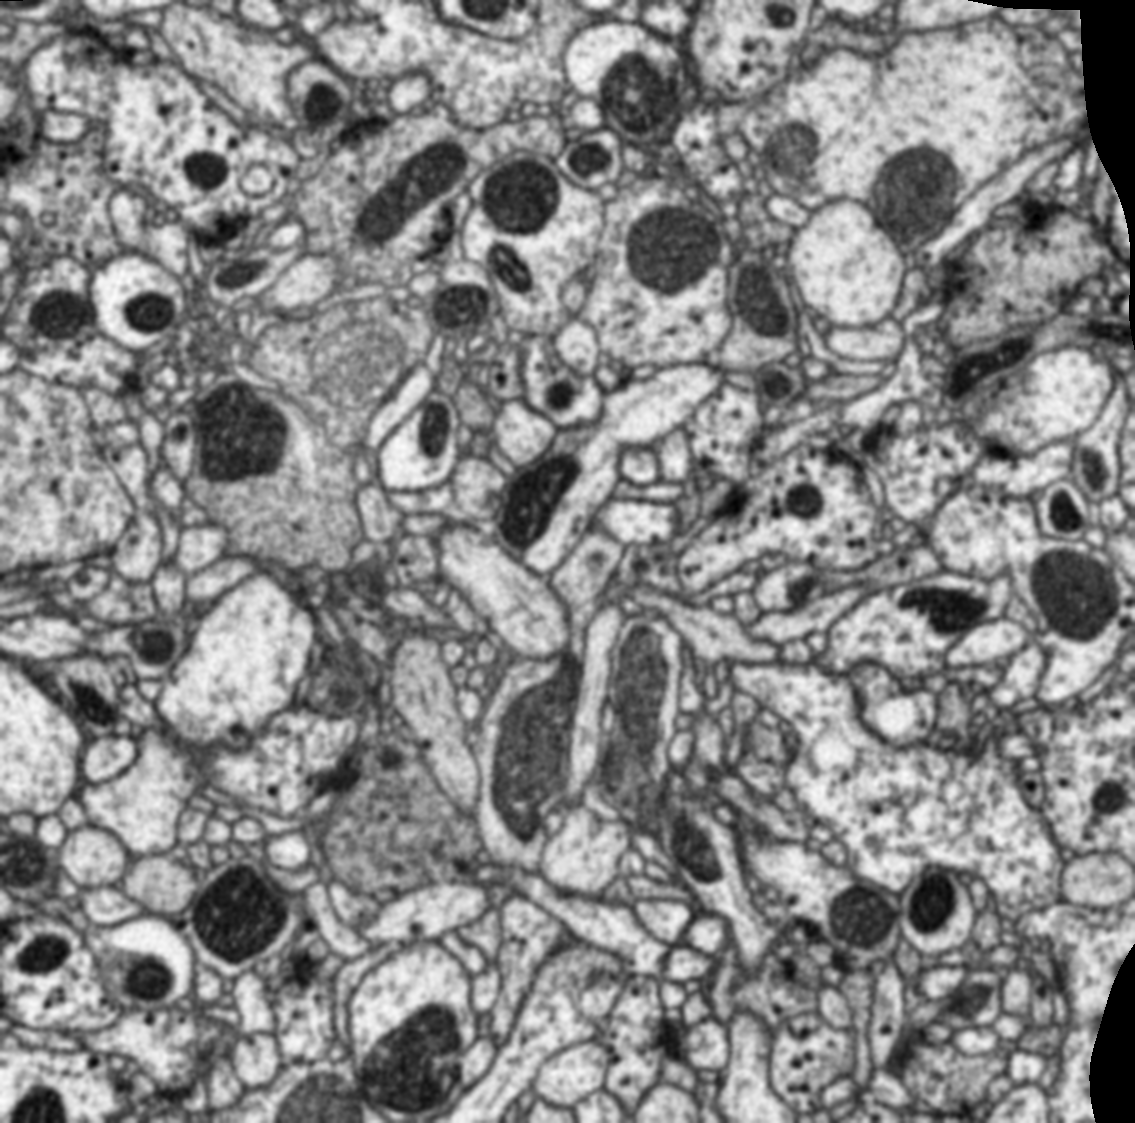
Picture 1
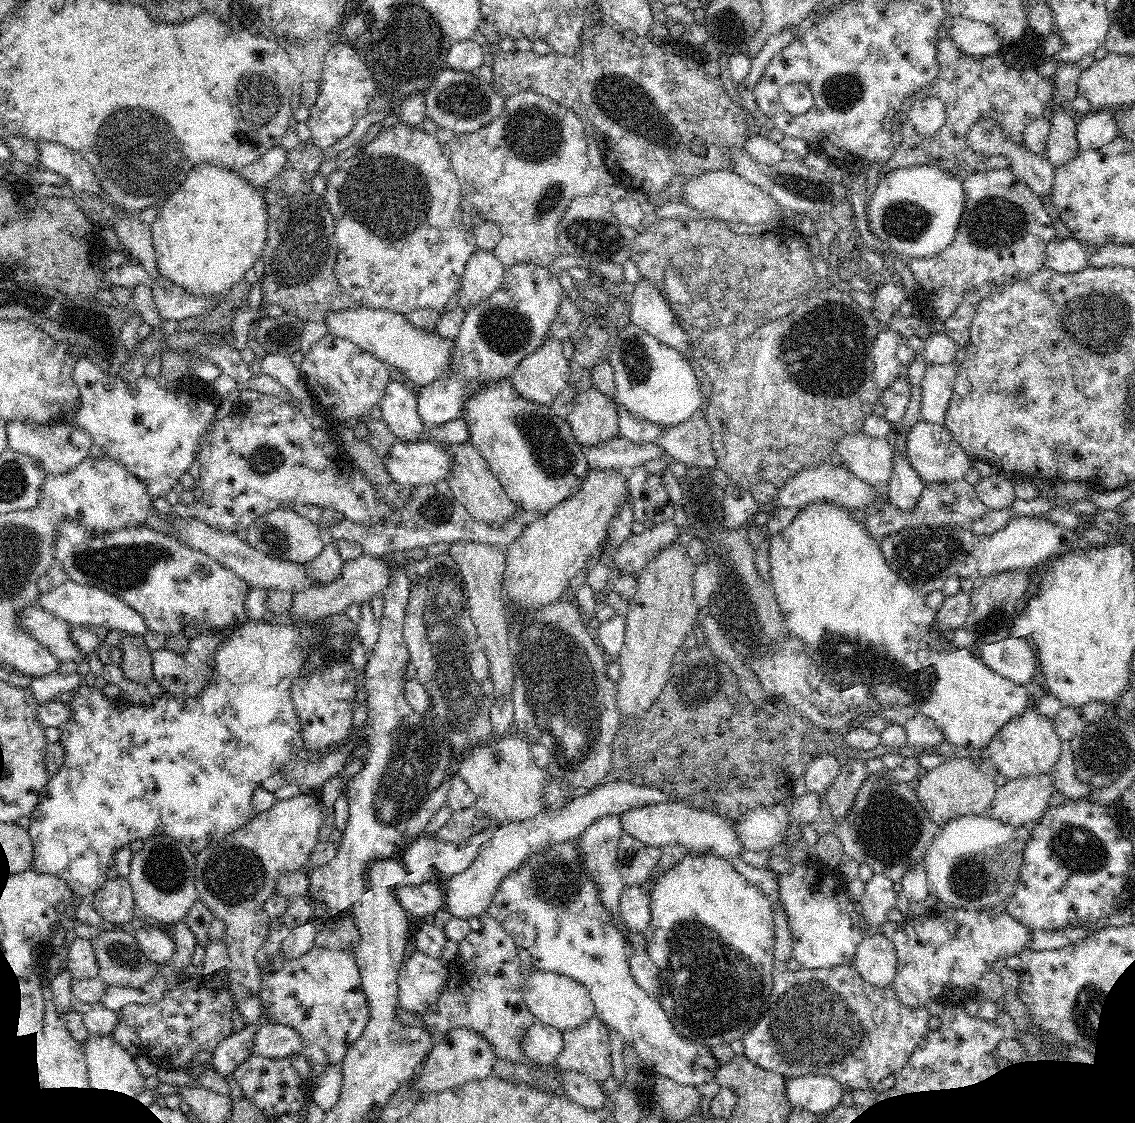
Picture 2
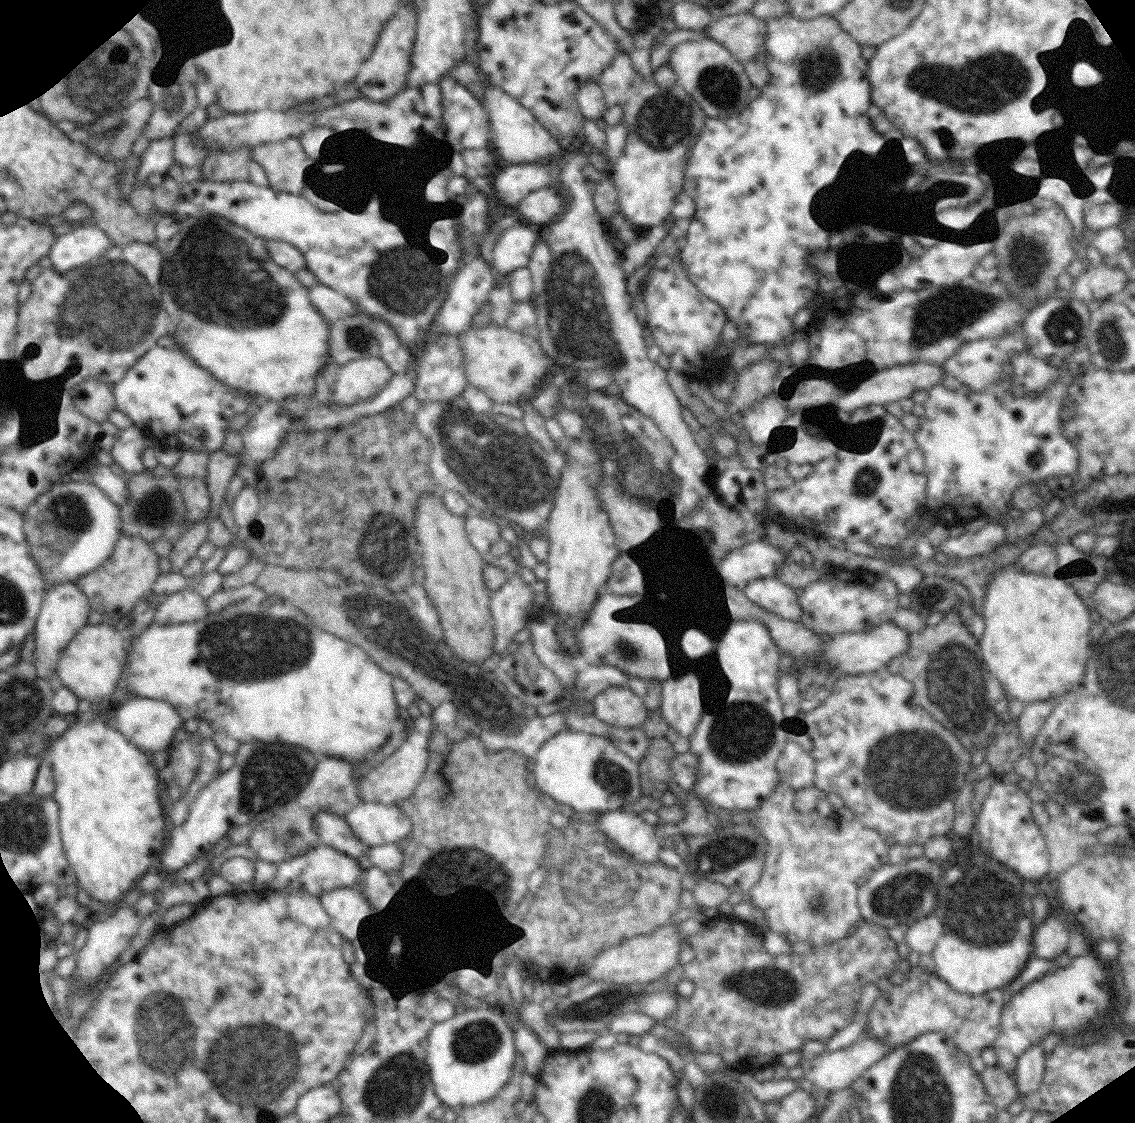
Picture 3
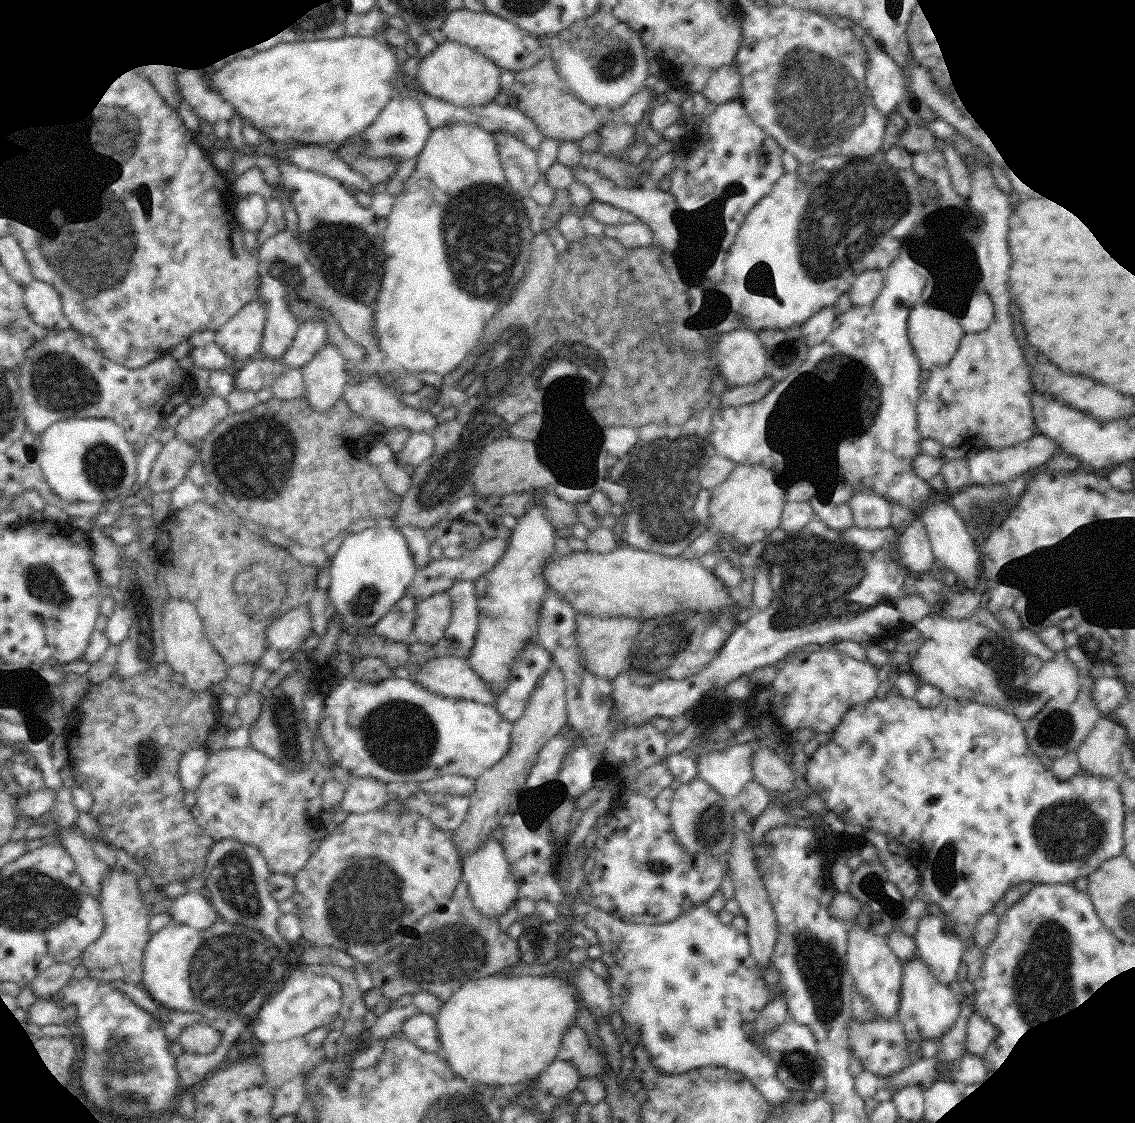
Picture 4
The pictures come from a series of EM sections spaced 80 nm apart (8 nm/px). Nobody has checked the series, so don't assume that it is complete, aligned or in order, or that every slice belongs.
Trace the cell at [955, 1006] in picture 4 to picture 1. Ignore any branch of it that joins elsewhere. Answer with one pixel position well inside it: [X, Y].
[1022, 674]

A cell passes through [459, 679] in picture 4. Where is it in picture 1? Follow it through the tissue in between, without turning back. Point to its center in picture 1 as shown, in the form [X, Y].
[521, 434]

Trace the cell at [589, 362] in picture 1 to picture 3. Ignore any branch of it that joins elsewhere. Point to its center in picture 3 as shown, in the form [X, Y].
[795, 767]

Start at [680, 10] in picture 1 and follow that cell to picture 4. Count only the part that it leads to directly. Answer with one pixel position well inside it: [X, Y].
[199, 1038]

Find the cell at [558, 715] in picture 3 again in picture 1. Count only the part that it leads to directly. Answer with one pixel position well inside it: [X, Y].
[379, 519]

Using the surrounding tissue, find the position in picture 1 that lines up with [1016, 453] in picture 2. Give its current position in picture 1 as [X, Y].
[57, 548]

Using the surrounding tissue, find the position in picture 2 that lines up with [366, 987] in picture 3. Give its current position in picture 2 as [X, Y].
[961, 325]

